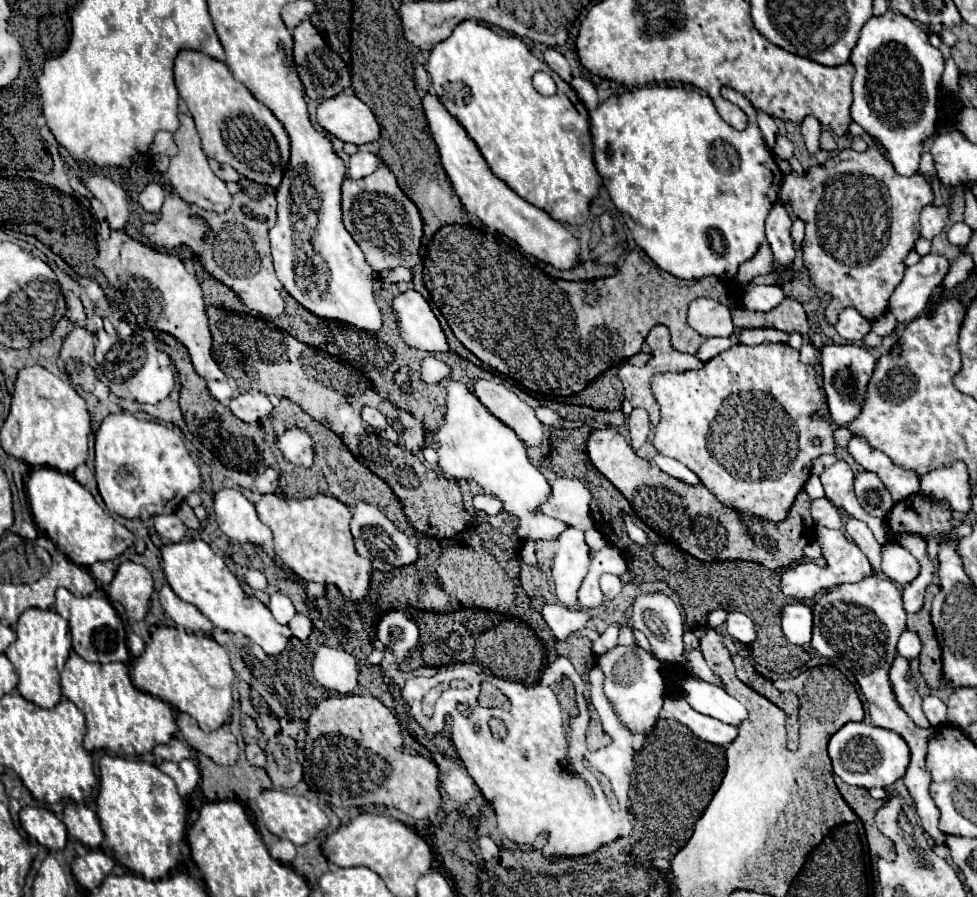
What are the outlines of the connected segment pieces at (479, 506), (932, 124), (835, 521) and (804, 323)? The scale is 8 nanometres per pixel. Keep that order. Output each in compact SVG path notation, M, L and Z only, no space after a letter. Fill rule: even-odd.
M476 495L474 497L474 509L476 511L484 511L486 515L498 515L500 513L500 503L496 503L496 499L492 499L492 495Z
M886 11L862 27L850 61L856 67L852 119L880 139L900 175L916 175L924 141L936 133L936 99L944 73L940 49L928 43L928 33L916 21L898 11Z
M826 497L812 501L812 519L816 525L828 527L828 529L840 529L842 527L840 511Z
M784 299L776 309L762 315L762 327L780 329L784 333L808 333L808 319L802 305L794 299Z

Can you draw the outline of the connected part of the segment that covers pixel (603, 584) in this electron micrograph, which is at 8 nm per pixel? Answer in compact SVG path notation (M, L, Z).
M602 575L600 577L600 589L606 597L616 597L622 591L622 581L616 575Z

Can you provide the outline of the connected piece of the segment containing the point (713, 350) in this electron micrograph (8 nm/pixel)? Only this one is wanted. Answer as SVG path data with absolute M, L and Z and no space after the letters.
M732 333L730 337L722 337L722 339L720 339L720 337L712 337L712 339L706 339L706 341L702 343L702 347L700 347L700 351L698 351L696 357L708 361L708 359L720 355L722 351L726 351L726 349L738 345L738 343L740 343L740 339L738 339L736 333Z

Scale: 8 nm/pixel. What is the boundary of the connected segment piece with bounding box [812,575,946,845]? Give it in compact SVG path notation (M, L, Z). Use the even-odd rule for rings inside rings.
M870 575L858 583L846 583L834 587L830 593L826 593L816 605L814 605L814 635L812 635L812 647L820 655L838 655L842 657L842 663L852 667L854 677L868 701L868 711L872 725L888 729L898 733L910 747L910 765L904 775L904 785L908 789L908 795L912 799L912 805L920 817L920 823L924 831L936 841L936 845L944 843L944 833L938 831L938 807L934 799L930 797L930 777L924 765L924 755L928 747L928 739L932 739L932 727L920 729L916 727L908 715L900 709L896 703L894 693L890 691L890 679L888 679L888 667L892 665L892 659L896 657L896 643L898 637L906 631L906 611L902 607L902 595L898 587L882 577L882 575Z

